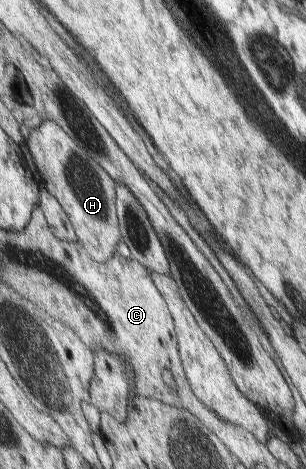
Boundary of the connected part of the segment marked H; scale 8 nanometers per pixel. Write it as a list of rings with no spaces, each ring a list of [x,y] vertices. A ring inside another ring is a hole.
[[[45,121],[33,129],[26,142],[32,152],[43,186],[67,211],[78,241],[97,262],[115,257],[122,240],[121,223],[116,205],[116,180],[62,126]]]

